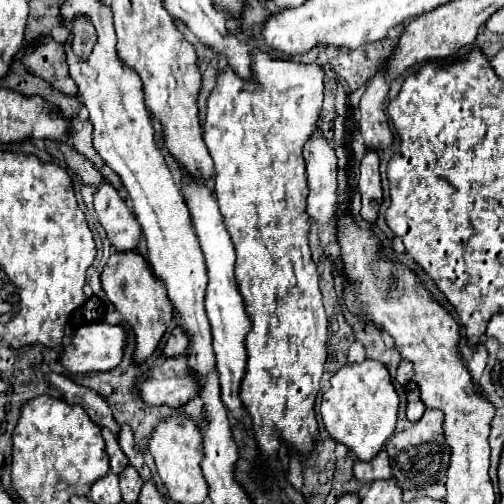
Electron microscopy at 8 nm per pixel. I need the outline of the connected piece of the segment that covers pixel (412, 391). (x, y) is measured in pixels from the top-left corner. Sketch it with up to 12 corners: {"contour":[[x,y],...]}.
{"contour":[[405,386],[407,430],[387,440],[395,482],[419,490],[445,476],[443,412]]}

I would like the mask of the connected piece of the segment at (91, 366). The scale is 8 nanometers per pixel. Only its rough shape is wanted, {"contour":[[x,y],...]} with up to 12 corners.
{"contour":[[79,325],[59,362],[71,374],[109,372],[125,330]]}

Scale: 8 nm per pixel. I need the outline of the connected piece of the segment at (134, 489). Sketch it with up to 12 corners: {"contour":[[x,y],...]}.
{"contour":[[127,464],[119,474],[125,502],[137,502],[141,476]]}

